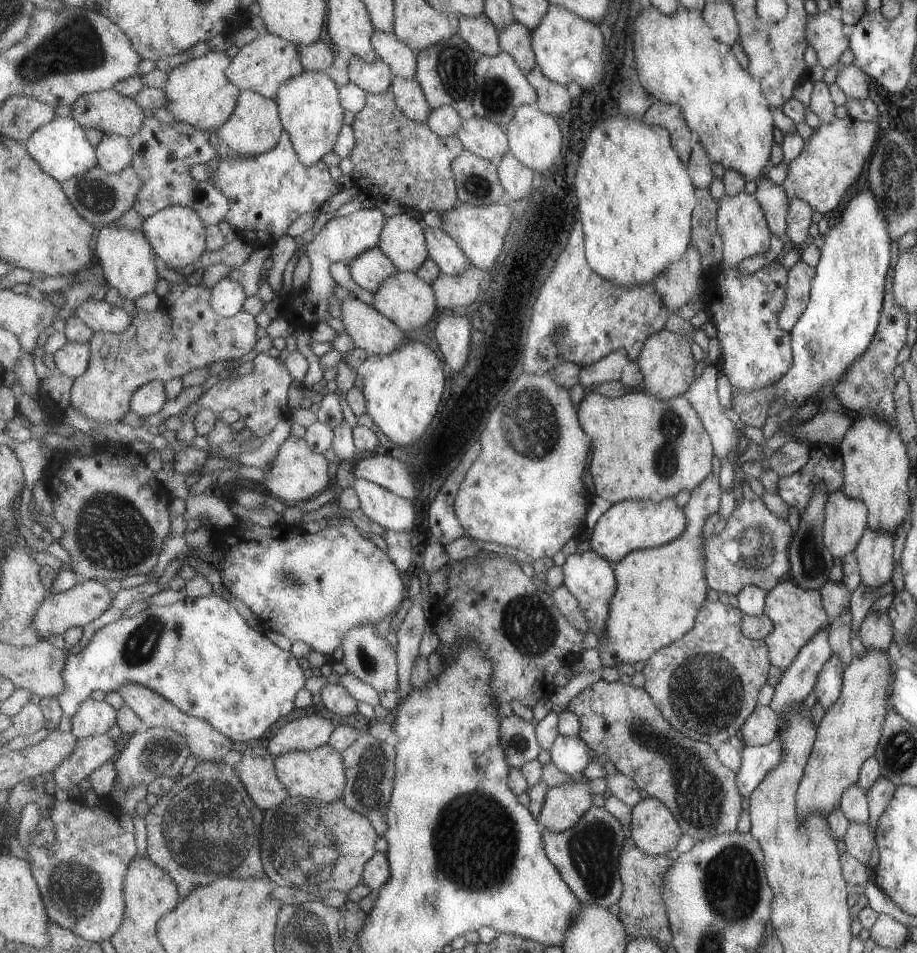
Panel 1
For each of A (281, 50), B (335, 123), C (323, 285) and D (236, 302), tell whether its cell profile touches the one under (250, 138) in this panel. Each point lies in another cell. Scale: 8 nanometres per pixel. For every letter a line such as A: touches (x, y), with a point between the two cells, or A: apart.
A: touches (258, 93)
B: touches (279, 113)
C: apart
D: apart

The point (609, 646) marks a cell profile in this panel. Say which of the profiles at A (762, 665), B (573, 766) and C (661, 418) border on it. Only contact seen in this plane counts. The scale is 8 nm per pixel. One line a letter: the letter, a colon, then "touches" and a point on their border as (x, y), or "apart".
A: touches (667, 644)
B: apart
C: touches (701, 481)

